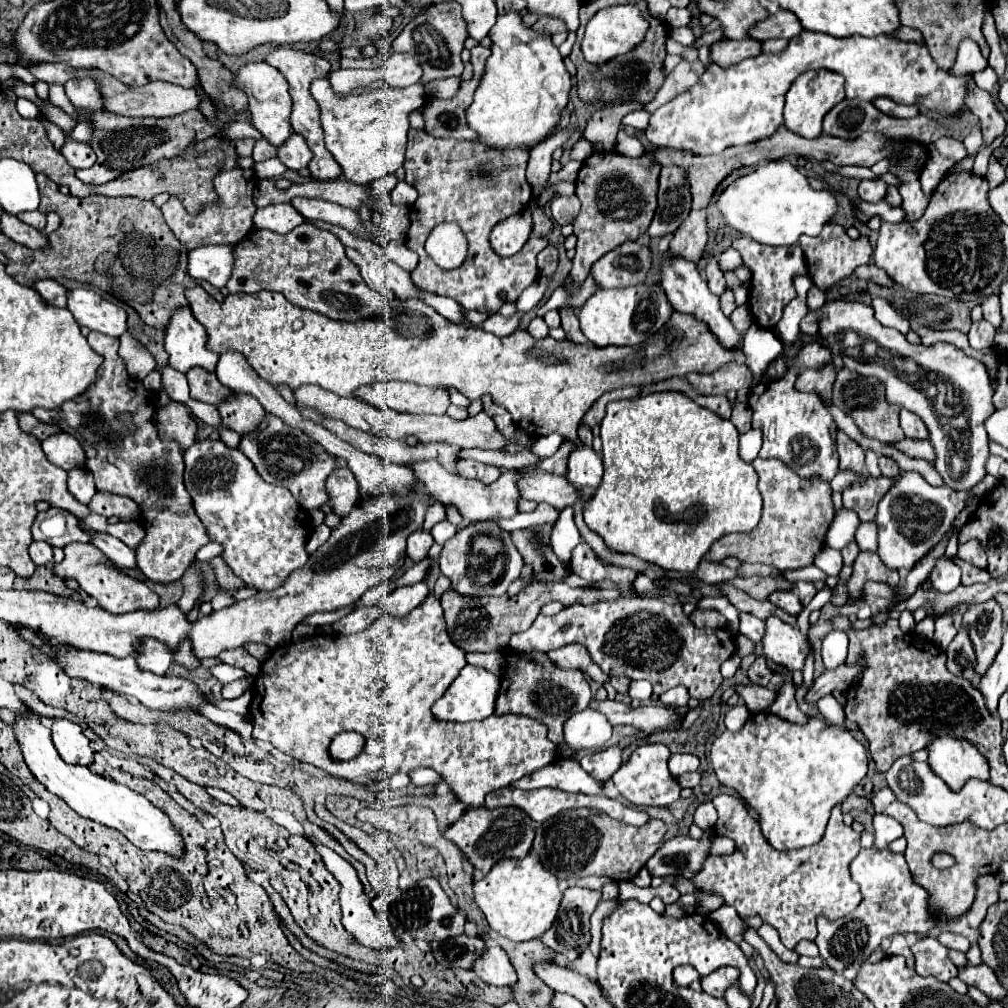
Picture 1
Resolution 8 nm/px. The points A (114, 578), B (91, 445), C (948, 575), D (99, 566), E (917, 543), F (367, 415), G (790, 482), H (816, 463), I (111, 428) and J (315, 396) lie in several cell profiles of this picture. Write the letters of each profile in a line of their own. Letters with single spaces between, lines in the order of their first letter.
A D
B I
C
E
F J
G
H

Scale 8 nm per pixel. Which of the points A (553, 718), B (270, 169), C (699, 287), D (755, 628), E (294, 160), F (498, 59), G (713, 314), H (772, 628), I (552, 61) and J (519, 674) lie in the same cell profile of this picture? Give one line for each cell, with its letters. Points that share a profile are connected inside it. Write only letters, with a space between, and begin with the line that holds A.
A J
B
C G
D
E
F I
H

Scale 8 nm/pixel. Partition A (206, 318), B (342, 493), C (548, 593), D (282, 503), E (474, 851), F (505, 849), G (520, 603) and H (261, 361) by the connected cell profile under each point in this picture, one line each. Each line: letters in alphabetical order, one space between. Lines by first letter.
A H
B
C G
D
E F

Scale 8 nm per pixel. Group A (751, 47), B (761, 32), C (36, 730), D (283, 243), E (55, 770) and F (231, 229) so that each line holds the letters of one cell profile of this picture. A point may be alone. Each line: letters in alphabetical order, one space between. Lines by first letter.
A
B
C E
D
F

